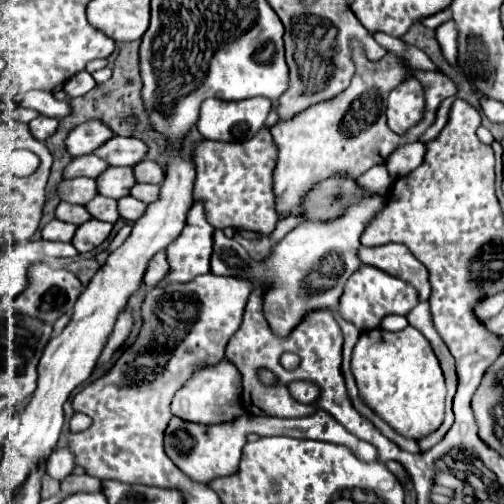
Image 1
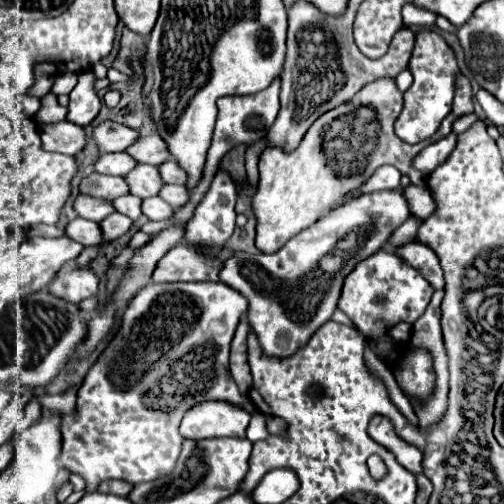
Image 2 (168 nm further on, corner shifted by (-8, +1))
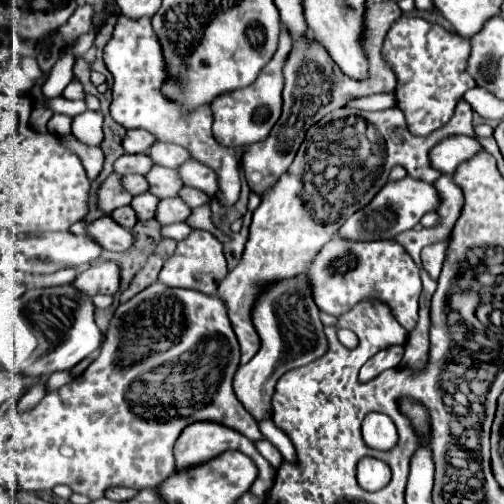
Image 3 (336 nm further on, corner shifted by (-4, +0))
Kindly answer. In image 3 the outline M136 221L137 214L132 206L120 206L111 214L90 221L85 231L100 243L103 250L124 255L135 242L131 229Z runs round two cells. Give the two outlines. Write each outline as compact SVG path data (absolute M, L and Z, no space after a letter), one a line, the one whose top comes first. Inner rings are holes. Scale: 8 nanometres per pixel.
M129 205L116 208L110 215L112 215L112 218L116 219L116 222L119 222L120 226L123 226L128 230L131 230L137 221L137 214L135 214L134 208Z
M110 214L90 221L85 231L100 243L103 250L111 251L114 255L126 254L135 242L132 231L120 226Z

